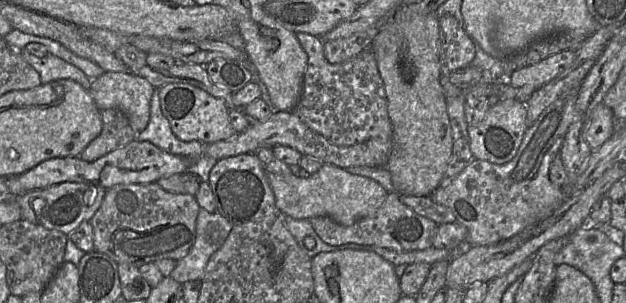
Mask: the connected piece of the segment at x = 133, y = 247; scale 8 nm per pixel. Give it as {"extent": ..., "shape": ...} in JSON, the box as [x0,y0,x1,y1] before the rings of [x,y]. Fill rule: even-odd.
{"extent":[89,183,199,268],"shape":[[[157,183],[117,185],[107,190],[101,206],[89,221],[93,228],[94,251],[136,268],[161,259],[179,261],[188,255],[194,244],[199,209],[194,196],[168,192]]]}

